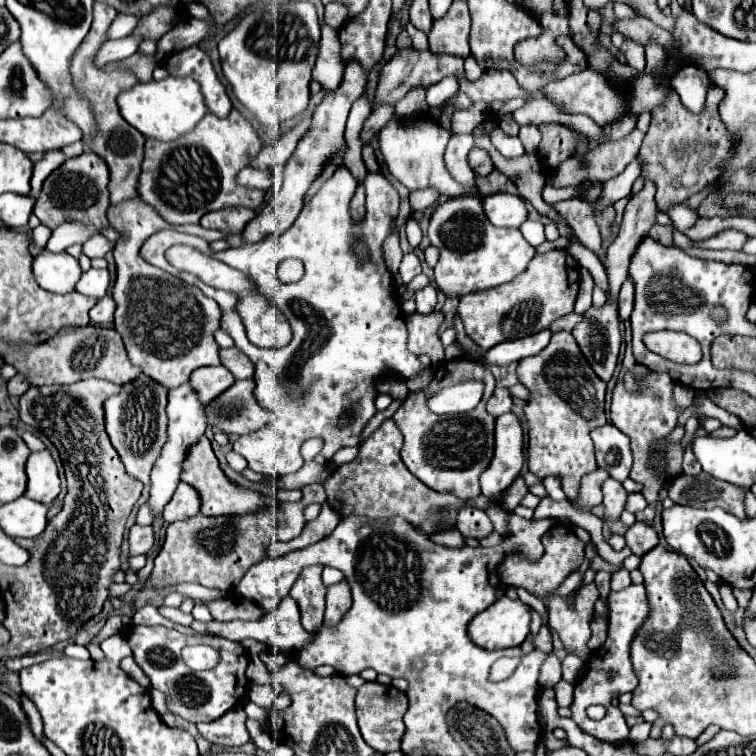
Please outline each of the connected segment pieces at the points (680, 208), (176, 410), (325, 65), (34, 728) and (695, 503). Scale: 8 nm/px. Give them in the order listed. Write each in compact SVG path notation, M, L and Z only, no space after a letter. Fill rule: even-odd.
M676 205L670 209L670 219L674 221L674 227L680 231L680 233L686 233L696 221L698 221L698 213L694 209L686 209L684 205Z
M180 385L176 389L168 389L168 441L162 447L162 453L158 461L154 463L152 469L152 487L150 487L150 497L148 505L152 509L154 521L162 519L162 511L166 503L172 499L178 483L180 483L180 473L182 473L182 461L186 459L186 453L190 451L190 445L198 443L198 439L206 431L206 419L204 419L204 405L196 397L196 393L188 385Z
M324 25L322 27L322 41L320 41L320 53L318 53L318 61L314 67L314 79L326 87L326 89L336 89L342 81L342 57L340 57L340 47L338 45L338 33Z
M22 697L22 707L24 707L24 711L26 711L26 717L28 717L28 723L30 723L30 731L34 733L34 737L36 737L38 741L42 741L42 719L40 719L36 707L32 707L32 705L34 705L34 703L30 703L28 697Z
M700 473L696 477L680 475L670 483L668 497L678 505L692 505L692 507L722 507L738 519L746 519L744 511L744 497L746 489L738 485L730 485L726 481L718 481L708 473Z

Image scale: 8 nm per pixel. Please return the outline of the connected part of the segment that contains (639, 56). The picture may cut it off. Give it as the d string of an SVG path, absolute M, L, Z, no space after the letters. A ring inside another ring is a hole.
M624 43L622 45L622 55L626 57L626 63L632 69L642 69L642 59L644 59L644 47L636 43Z

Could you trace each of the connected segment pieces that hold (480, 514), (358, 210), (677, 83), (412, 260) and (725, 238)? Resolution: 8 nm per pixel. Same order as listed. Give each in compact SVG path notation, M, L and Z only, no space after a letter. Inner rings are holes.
M464 507L458 513L458 525L456 529L464 535L464 537L476 537L476 539L484 539L494 531L492 521L488 519L488 515L480 509L472 509L472 507Z
M358 184L354 197L350 201L350 215L354 223L360 223L366 215L366 193L363 184Z
M693 65L681 67L674 77L674 89L678 91L684 107L694 113L700 113L704 109L706 91L711 85L714 83L708 74Z
M408 253L402 257L402 263L400 263L400 277L404 283L412 281L416 275L422 273L422 267L420 267L420 259L416 253Z
M726 229L726 231L714 235L712 239L700 241L700 247L702 249L734 249L734 251L740 251L746 241L748 241L746 233L736 231L736 229Z

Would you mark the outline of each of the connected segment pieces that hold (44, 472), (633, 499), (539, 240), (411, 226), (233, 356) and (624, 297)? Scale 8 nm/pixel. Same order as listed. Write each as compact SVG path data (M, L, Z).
M46 449L30 453L26 461L26 475L28 475L28 485L24 493L26 497L44 505L50 505L58 497L60 493L58 467Z
M630 493L630 495L628 495L628 501L626 501L626 509L628 509L628 511L638 513L638 511L642 511L646 505L648 505L648 503L646 503L646 499L644 499L640 493Z
M526 221L526 225L522 225L520 231L524 233L526 241L528 241L532 247L544 243L544 225L542 225L540 221Z
M410 217L406 221L406 235L408 235L408 241L410 241L412 247L420 245L420 241L422 241L422 229L420 229L420 223L414 217Z
M230 347L230 349L220 349L220 363L230 369L230 373L236 379L250 379L254 375L254 365L252 361L238 349L238 347Z
M626 279L626 283L620 289L620 315L624 319L630 317L632 305L634 305L634 283L632 283L632 279Z

